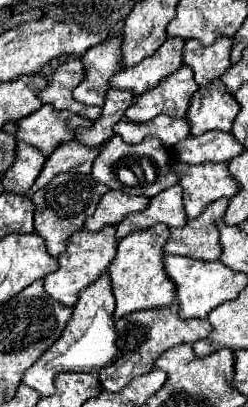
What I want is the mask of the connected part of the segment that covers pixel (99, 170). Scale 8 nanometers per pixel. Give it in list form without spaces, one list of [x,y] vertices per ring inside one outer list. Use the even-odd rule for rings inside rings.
[[[113,136],[107,144],[103,144],[101,154],[97,156],[97,160],[93,164],[93,178],[113,190],[125,190],[127,194],[145,194],[147,198],[153,198],[155,194],[177,184],[179,176],[171,170],[171,162],[173,162],[171,152],[167,152],[167,148],[163,146],[163,142],[159,142],[159,138],[145,138],[141,144],[127,144],[119,136]],[[123,168],[127,168],[135,174],[137,184],[127,186],[119,180],[119,172]],[[135,190],[159,190],[159,192],[135,192]]]

